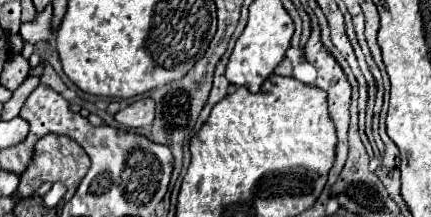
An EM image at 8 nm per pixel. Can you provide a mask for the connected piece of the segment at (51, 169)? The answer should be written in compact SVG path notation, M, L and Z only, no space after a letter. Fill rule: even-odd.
M45 135L37 145L35 145L35 155L33 155L33 161L29 163L27 171L21 175L21 181L19 181L19 187L23 187L23 199L27 199L29 195L33 195L43 183L57 183L61 181L67 191L65 191L65 197L63 201L69 201L73 197L73 193L77 191L81 179L87 175L87 169L89 169L91 161L87 157L87 153L83 151L83 147L65 137L65 135Z

